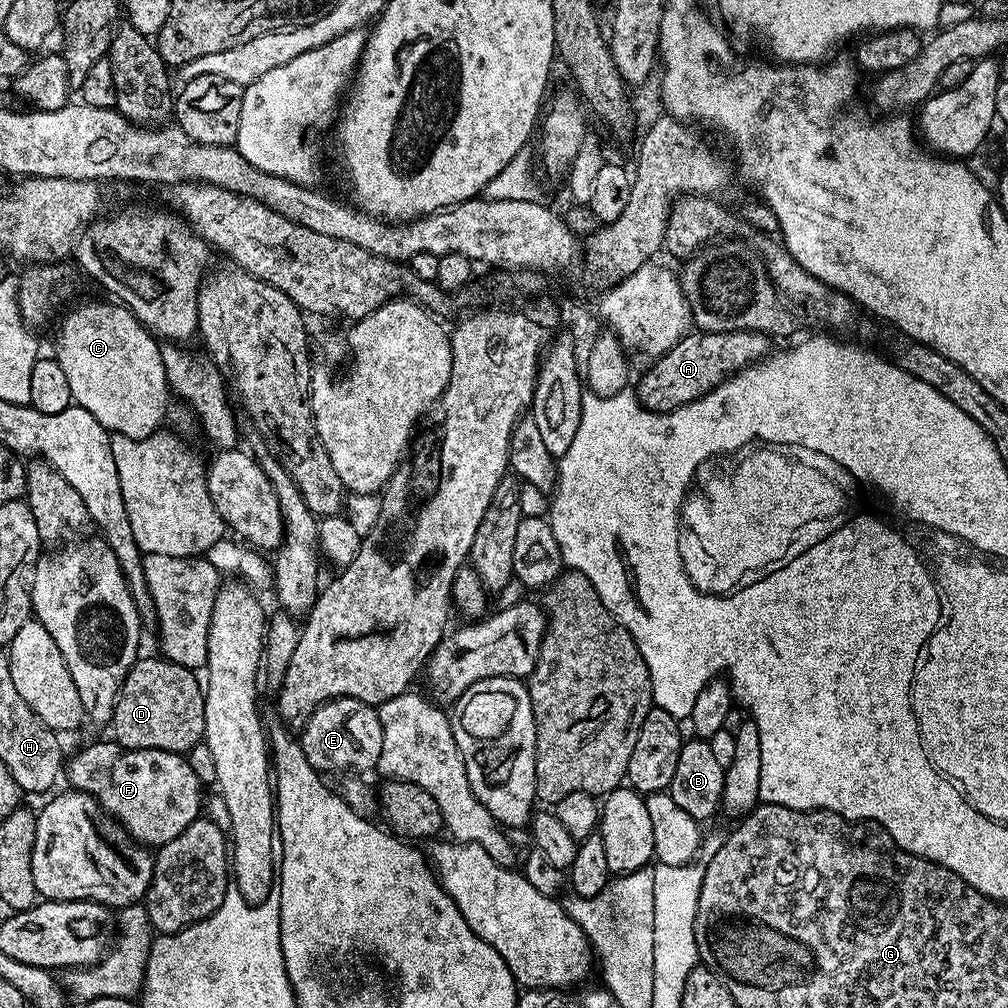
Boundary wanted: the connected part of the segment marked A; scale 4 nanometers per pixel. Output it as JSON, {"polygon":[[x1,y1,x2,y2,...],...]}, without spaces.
{"polygon":[[689,331,664,356,651,361,636,388,639,407,650,412,673,412,705,396,710,390,737,376,744,368,757,364,769,355,769,337,762,332]]}

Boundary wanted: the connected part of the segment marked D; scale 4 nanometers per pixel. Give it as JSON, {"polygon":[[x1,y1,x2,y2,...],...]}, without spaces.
{"polygon":[[165,658,137,659,120,687,110,725,115,743,123,748,157,748,187,753,204,738,205,689,193,669]]}

